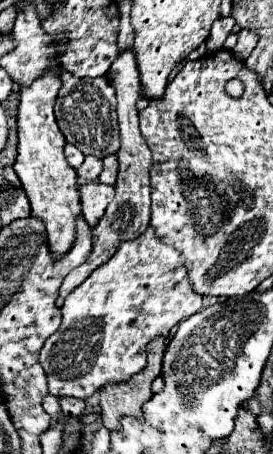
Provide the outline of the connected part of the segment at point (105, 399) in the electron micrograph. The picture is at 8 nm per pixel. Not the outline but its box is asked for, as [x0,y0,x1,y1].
[100,339,168,431]

